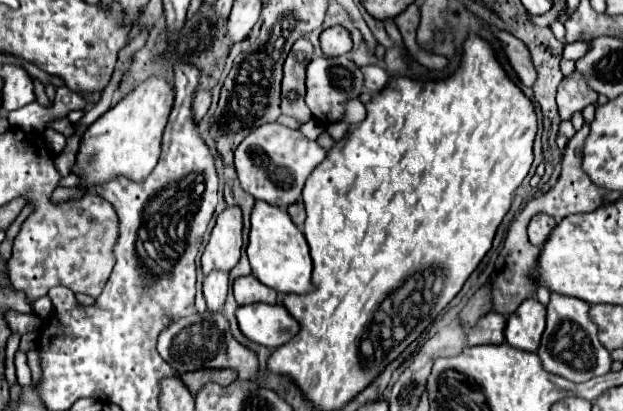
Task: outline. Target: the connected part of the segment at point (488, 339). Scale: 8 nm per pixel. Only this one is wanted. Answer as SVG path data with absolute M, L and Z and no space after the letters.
M489 312L485 314L471 330L469 330L469 346L475 344L501 344L505 340L503 330L505 330L505 316Z

